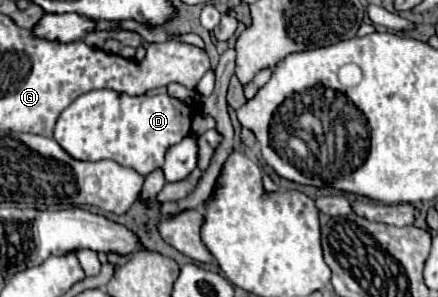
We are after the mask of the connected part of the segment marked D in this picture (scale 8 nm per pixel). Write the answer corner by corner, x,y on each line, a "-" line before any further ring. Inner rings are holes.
91,90
61,112
53,138
75,160
113,160
147,176
163,166
171,146
191,134
195,114
195,106
169,94
129,96
115,90

